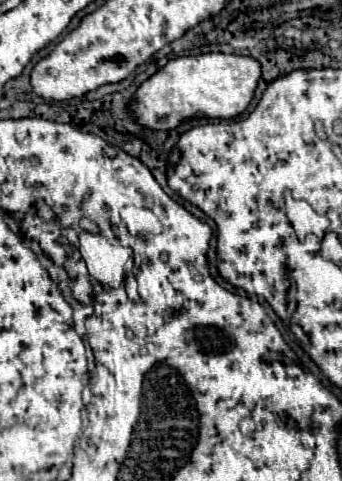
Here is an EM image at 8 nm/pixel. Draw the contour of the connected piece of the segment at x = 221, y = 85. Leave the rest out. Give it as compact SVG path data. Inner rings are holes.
M209 52L201 56L175 58L175 60L169 60L161 70L157 70L151 78L147 78L137 88L129 108L133 110L133 118L137 118L137 122L141 122L141 126L145 126L147 130L173 130L183 120L195 114L201 114L205 118L235 118L249 106L259 78L261 78L261 66L257 60L249 56Z

